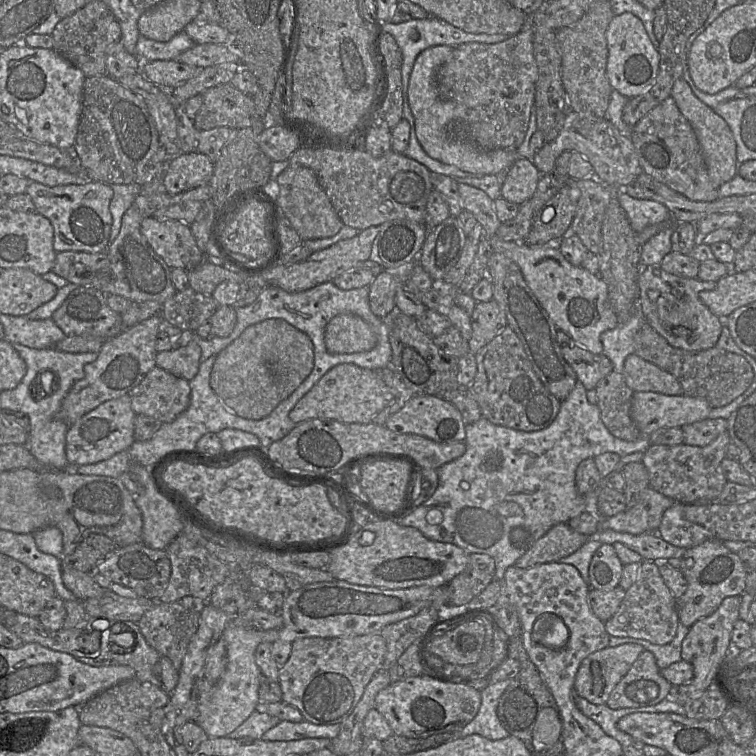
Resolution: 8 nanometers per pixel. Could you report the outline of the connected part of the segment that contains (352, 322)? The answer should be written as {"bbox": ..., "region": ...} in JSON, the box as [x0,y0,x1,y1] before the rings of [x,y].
{"bbox":[325,313,377,354],"region":[[[345,313],[333,317],[325,328],[326,349],[332,354],[350,354],[373,349],[377,336],[361,317]]]}

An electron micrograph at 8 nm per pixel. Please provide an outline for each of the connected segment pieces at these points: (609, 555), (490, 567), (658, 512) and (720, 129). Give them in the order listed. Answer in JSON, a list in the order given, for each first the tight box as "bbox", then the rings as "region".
[{"bbox":[589,544,623,591],"region":[[[602,544],[589,566],[590,589],[610,591],[619,585],[623,565],[610,544]]]},{"bbox":[446,553,495,606],"region":[[[472,553],[465,569],[456,575],[446,587],[446,605],[465,606],[480,594],[493,580],[495,562],[487,554]]]},{"bbox":[600,487,679,535],"region":[[[648,487],[634,507],[610,518],[603,518],[600,529],[612,529],[633,535],[657,531],[664,512],[676,503],[679,502]]]},{"bbox":[671,77,738,187],"region":[[[683,77],[675,81],[671,97],[695,131],[712,183],[720,187],[738,173],[736,142],[730,127],[721,116],[695,96]]]}]

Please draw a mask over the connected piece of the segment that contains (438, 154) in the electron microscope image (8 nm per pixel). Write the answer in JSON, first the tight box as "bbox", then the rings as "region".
{"bbox":[408,45,519,175],"region":[[[438,45],[423,50],[416,58],[411,71],[408,98],[414,120],[416,137],[423,150],[431,158],[472,174],[497,175],[505,173],[519,157],[517,151],[510,149],[484,150],[474,142],[447,133],[453,119],[461,120],[467,108],[457,102],[443,99],[436,86],[436,73],[441,65],[451,59],[453,47]]]}

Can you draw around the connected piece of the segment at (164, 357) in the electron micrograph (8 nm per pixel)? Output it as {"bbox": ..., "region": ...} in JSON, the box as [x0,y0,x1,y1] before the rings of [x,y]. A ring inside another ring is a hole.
{"bbox":[155,341,201,381],"region":[[[194,341],[177,349],[157,352],[155,365],[187,381],[193,379],[199,370],[201,348]]]}

